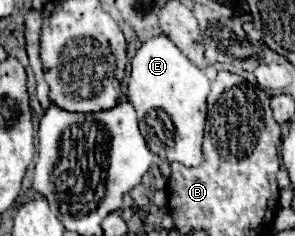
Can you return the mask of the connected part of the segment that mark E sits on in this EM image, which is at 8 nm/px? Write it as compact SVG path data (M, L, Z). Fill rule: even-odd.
M164 34L146 40L132 58L128 100L134 104L142 136L162 160L198 166L202 162L202 138L206 124L206 96L210 80Z

